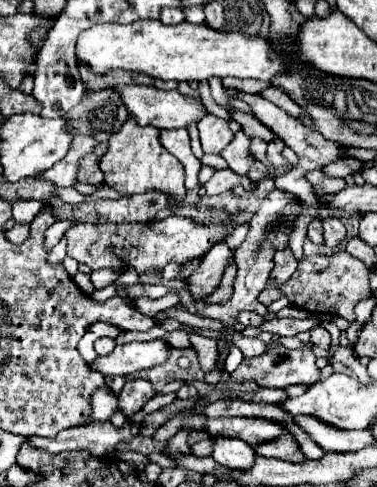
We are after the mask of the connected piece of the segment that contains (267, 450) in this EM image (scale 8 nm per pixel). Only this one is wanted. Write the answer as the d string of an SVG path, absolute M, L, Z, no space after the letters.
M281 435L277 439L271 439L269 443L261 443L255 447L255 453L261 457L281 459L289 463L301 463L301 459L305 459L291 435Z

